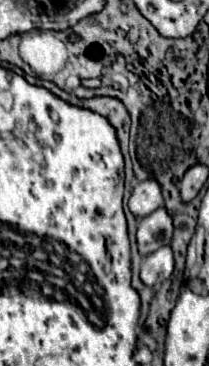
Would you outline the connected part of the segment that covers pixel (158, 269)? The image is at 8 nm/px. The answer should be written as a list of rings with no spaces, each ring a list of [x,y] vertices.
[[[166,246],[144,258],[140,268],[140,280],[148,288],[154,288],[164,280],[168,280],[172,276],[172,270],[174,270],[174,256],[170,246]]]

